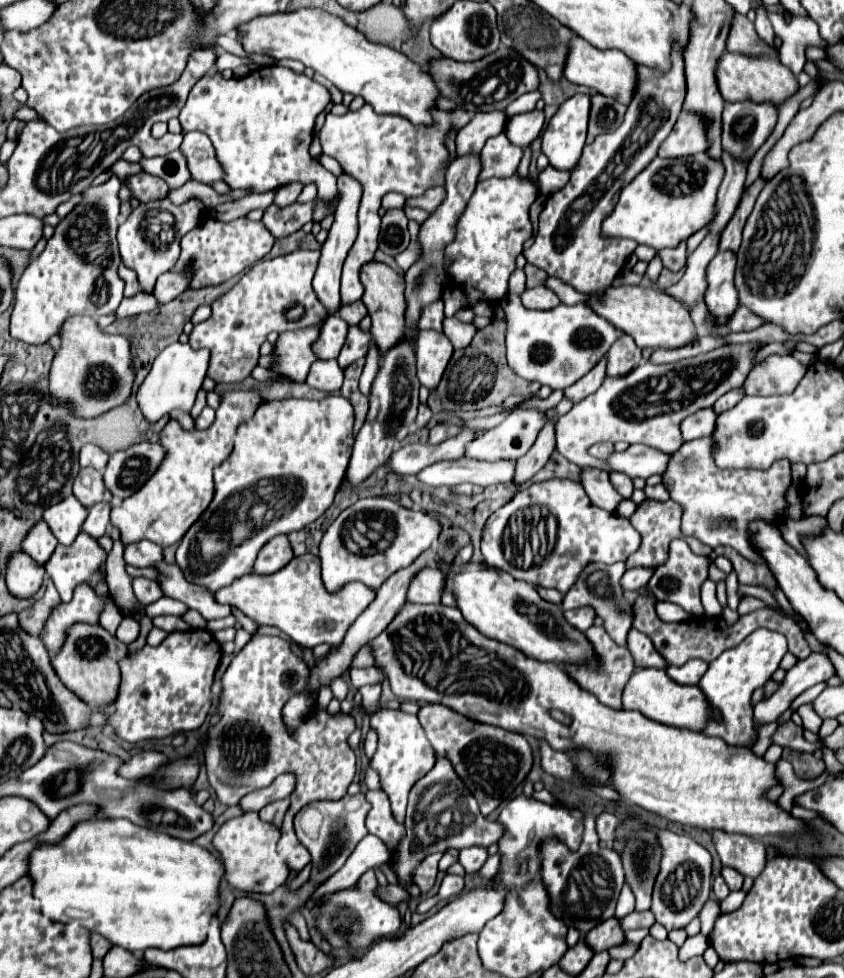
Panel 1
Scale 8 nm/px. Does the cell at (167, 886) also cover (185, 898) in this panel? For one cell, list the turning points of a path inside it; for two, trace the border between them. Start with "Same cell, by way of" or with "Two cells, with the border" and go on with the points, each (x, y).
Same cell, by way of (184, 900)

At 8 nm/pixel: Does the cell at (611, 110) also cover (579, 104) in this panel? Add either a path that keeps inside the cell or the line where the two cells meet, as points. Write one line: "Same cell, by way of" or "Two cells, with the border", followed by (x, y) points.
Two cells, with the border (587, 144), (587, 132), (590, 122), (589, 116), (591, 113), (592, 106), (592, 92)

